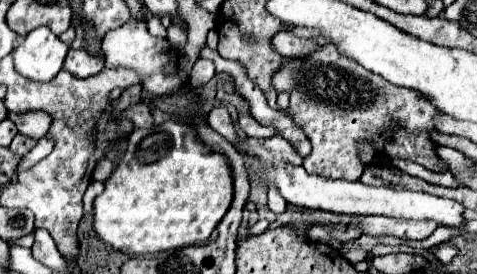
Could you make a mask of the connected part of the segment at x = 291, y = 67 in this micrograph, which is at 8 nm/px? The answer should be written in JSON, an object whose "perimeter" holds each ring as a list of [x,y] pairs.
{"perimeter":[[[333,43],[325,45],[321,51],[313,53],[311,57],[285,59],[283,67],[273,75],[273,85],[275,85],[277,93],[291,91],[291,105],[289,105],[291,117],[303,127],[303,131],[311,139],[313,151],[311,151],[311,155],[303,158],[302,163],[308,173],[321,175],[325,179],[357,181],[363,171],[363,163],[359,161],[357,143],[363,139],[371,139],[377,153],[383,153],[389,159],[409,159],[431,171],[439,171],[439,167],[443,167],[443,161],[435,153],[435,143],[429,137],[429,129],[435,127],[435,115],[439,115],[441,111],[435,109],[417,91],[391,85],[389,81],[367,71],[353,59],[347,59],[343,53],[339,53],[333,47]]]}

